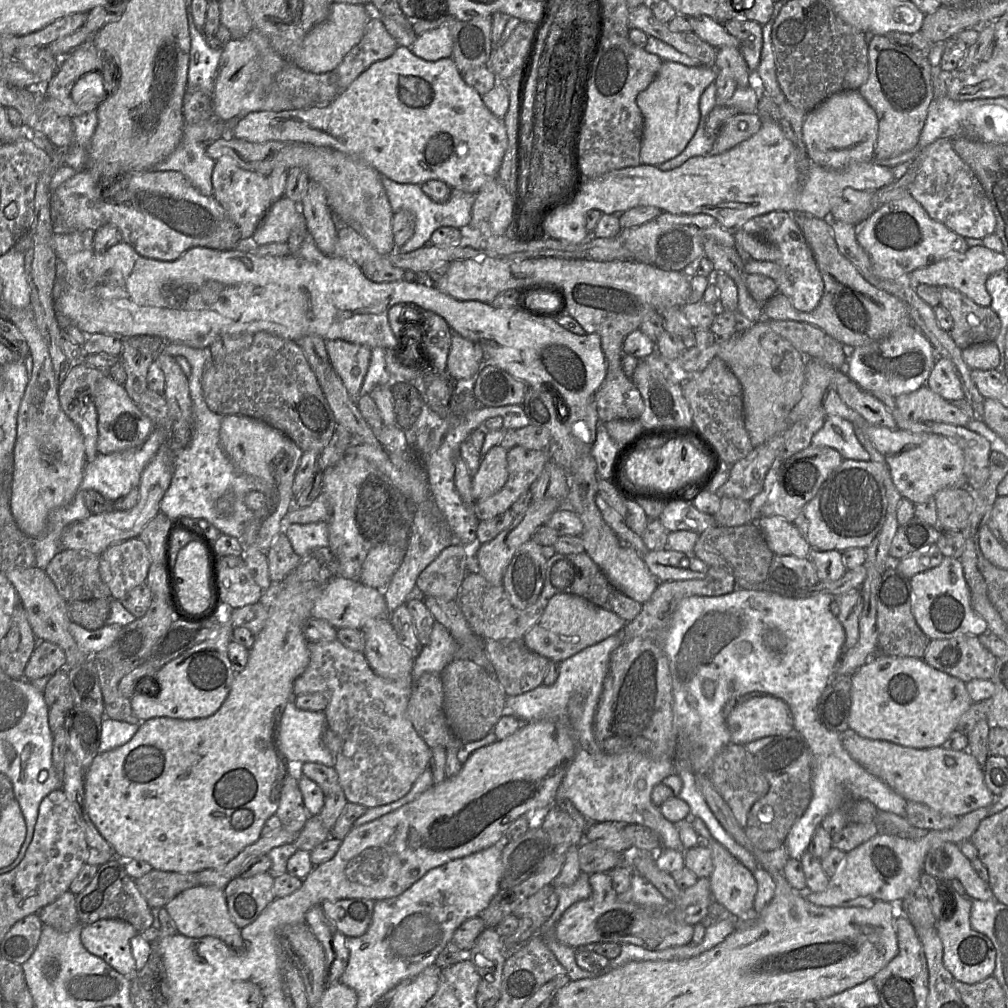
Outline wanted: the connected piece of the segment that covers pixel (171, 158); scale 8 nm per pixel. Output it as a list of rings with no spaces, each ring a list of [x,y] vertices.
[[[211,118],[196,124],[185,124],[182,138],[176,149],[150,170],[177,171],[203,195],[213,196],[212,173],[216,160],[208,156],[204,136]]]

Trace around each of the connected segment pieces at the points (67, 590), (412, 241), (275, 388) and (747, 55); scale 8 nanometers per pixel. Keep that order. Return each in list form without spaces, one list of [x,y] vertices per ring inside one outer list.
[[[62,550],[44,571],[66,602],[113,599],[101,579],[99,563],[100,555],[84,550]]]
[[[380,175],[380,177],[393,212],[409,210],[415,217],[413,235],[397,249],[399,253],[411,252],[430,243],[432,233],[440,227],[469,228],[472,206],[476,197],[475,193],[451,189],[449,199],[444,203],[437,203],[429,198],[419,185],[397,183],[384,175]]]
[[[265,331],[254,334],[253,341],[246,350],[211,361],[203,372],[201,384],[205,402],[212,412],[220,415],[244,415],[260,420],[284,433],[303,452],[321,454],[338,427],[321,385],[298,343]]]
[[[732,19],[723,24],[740,41],[739,51],[751,72],[756,72],[763,46],[762,25],[753,20]]]

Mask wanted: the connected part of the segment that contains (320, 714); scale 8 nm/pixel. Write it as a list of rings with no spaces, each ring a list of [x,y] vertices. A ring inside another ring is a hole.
[[[293,697],[286,704],[278,730],[276,730],[276,746],[285,759],[293,765],[314,762],[334,767],[335,756],[325,747],[322,740],[326,727],[327,721],[324,711],[301,710],[296,707]]]

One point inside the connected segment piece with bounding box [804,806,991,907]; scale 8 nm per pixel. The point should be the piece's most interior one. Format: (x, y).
(885, 868)

